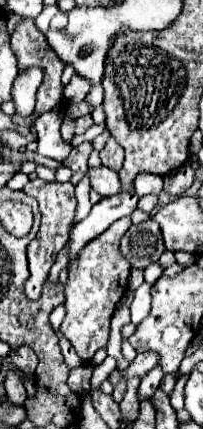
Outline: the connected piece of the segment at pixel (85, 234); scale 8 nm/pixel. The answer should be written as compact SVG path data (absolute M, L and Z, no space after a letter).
M127 190L115 198L103 198L99 204L95 204L87 218L77 222L71 230L69 238L69 264L77 260L81 250L99 234L103 234L115 220L123 216L131 216L131 212L137 208L139 196L133 190Z

